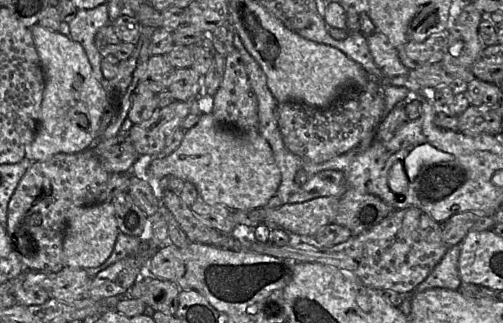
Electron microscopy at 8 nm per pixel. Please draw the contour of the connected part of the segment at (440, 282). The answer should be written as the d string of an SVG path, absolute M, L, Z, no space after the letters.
M460 244L449 247L440 262L434 267L426 279L416 287L414 292L422 292L431 288L459 290L462 285L458 272L460 250Z

